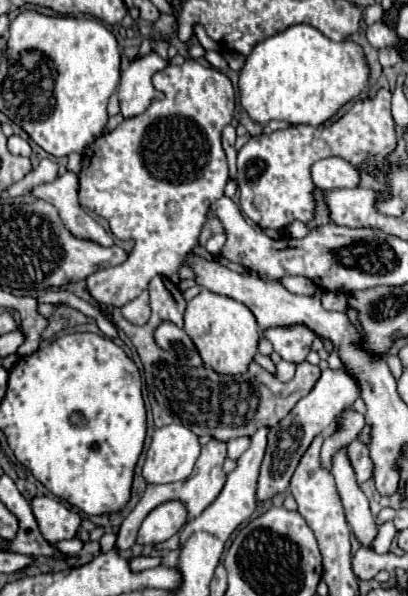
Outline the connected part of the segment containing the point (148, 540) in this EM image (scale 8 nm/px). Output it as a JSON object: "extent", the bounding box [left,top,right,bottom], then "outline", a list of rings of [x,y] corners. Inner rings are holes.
{"extent":[136,501,188,545],"outline":[[[178,501],[160,503],[142,521],[136,543],[140,543],[140,545],[164,543],[166,539],[170,539],[172,535],[178,533],[178,529],[186,523],[186,519],[188,519],[188,511],[186,511],[184,503],[178,503]]]}

